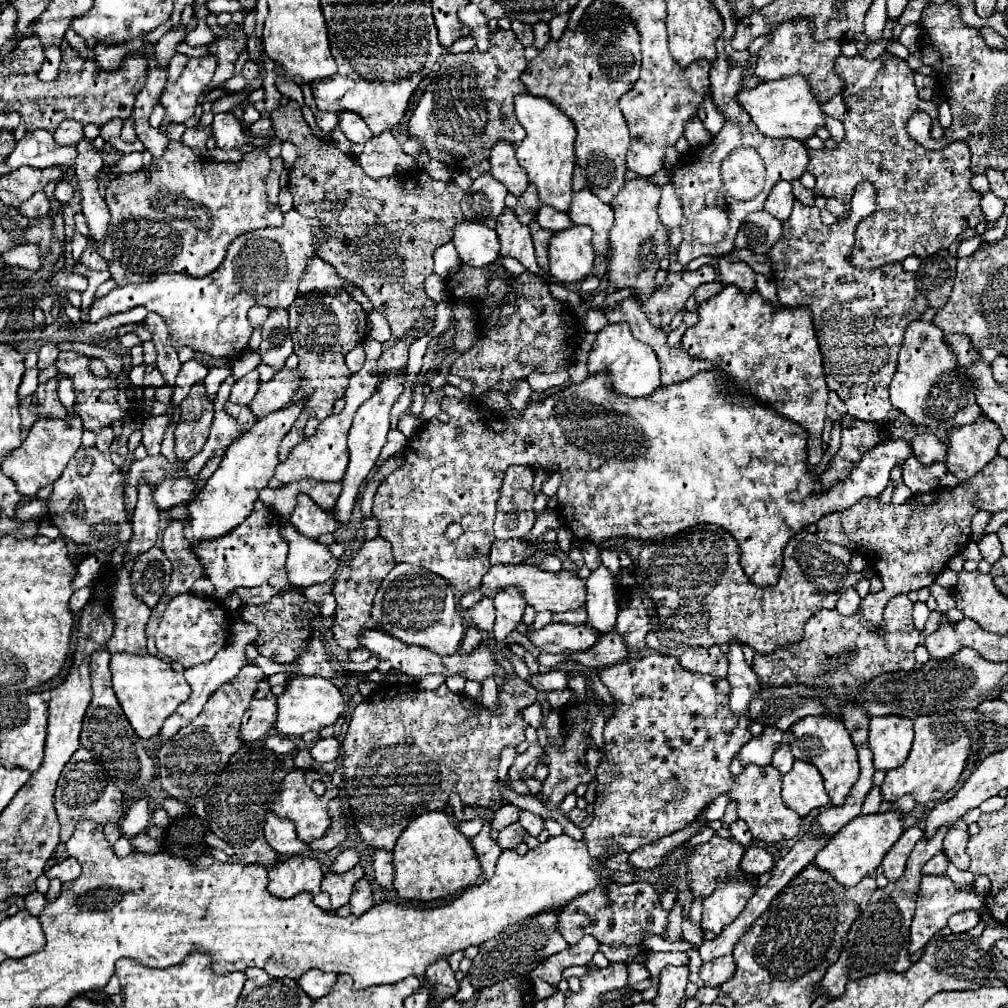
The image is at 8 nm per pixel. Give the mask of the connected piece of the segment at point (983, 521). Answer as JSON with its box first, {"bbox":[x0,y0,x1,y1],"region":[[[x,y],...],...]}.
{"bbox":[971,512,991,542],"region":[[[977,512],[977,514],[973,516],[973,520],[971,520],[971,530],[973,530],[971,538],[973,538],[975,542],[979,542],[979,540],[985,536],[985,526],[987,526],[989,518],[991,518],[989,512]]]}

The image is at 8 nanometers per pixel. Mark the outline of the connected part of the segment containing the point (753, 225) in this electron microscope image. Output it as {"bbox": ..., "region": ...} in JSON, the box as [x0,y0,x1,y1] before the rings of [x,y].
{"bbox":[735,210,781,254],"region":[[[765,210],[753,212],[741,224],[735,238],[735,248],[747,248],[755,254],[767,254],[781,236],[781,222]]]}

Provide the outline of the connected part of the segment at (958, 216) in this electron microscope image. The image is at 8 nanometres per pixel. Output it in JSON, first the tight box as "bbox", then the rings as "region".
{"bbox":[807,54,985,270],"region":[[[883,54],[877,60],[865,60],[863,56],[845,58],[839,56],[835,62],[835,74],[843,80],[843,98],[847,106],[847,114],[843,118],[845,126],[845,140],[837,144],[833,150],[811,150],[807,172],[817,178],[815,194],[823,198],[837,198],[847,204],[853,198],[857,184],[871,182],[877,192],[877,206],[875,212],[865,216],[857,224],[855,244],[849,254],[849,262],[861,270],[873,270],[883,264],[901,262],[907,256],[927,258],[939,250],[947,250],[955,238],[967,230],[975,228],[979,222],[985,220],[979,200],[981,196],[971,196],[971,168],[969,168],[969,148],[965,146],[945,146],[939,152],[929,152],[915,140],[907,136],[907,120],[915,112],[925,112],[933,118],[933,132],[937,138],[943,136],[943,128],[937,122],[937,104],[925,102],[917,98],[917,88],[913,82],[913,70],[909,64],[893,54]]]}

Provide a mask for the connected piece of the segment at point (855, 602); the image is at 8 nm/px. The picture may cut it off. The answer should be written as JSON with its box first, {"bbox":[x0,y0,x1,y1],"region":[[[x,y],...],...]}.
{"bbox":[837,588,861,616],"region":[[[849,588],[845,594],[841,594],[841,598],[837,602],[837,612],[841,616],[851,616],[851,614],[855,614],[859,610],[859,602],[861,602],[861,598],[859,598],[857,590]]]}

